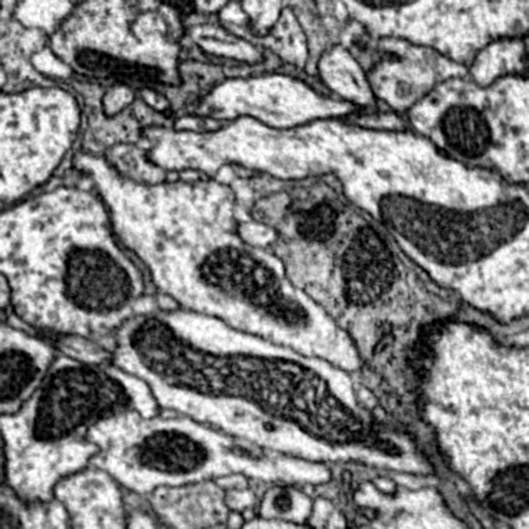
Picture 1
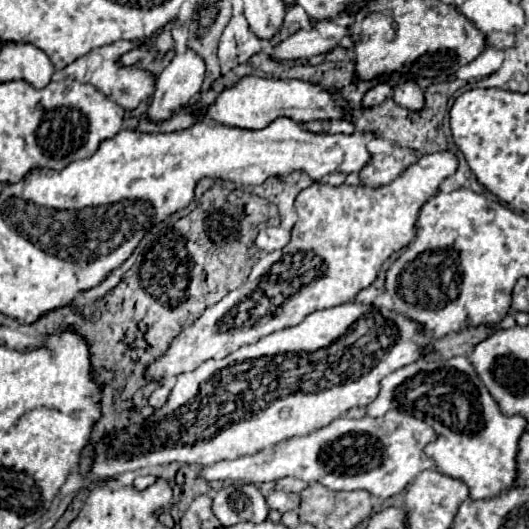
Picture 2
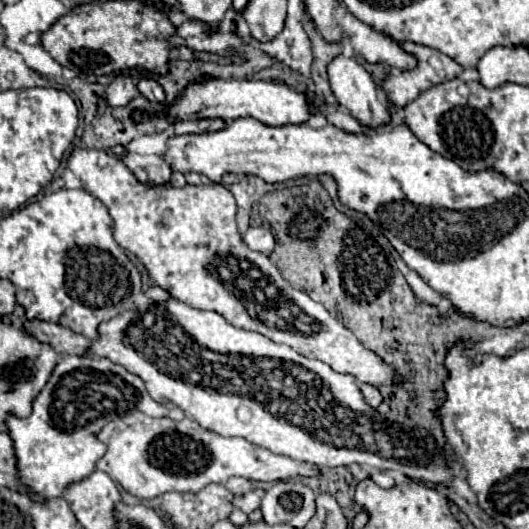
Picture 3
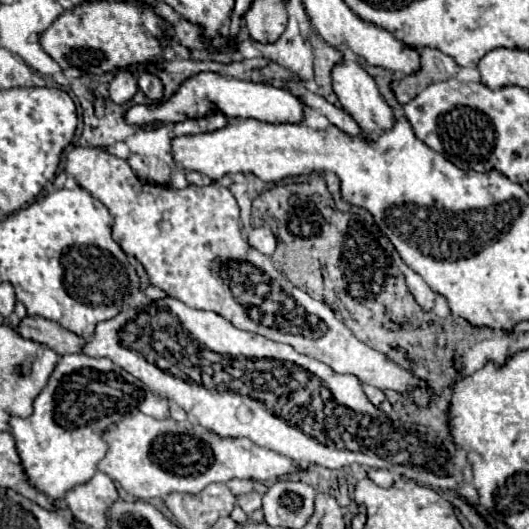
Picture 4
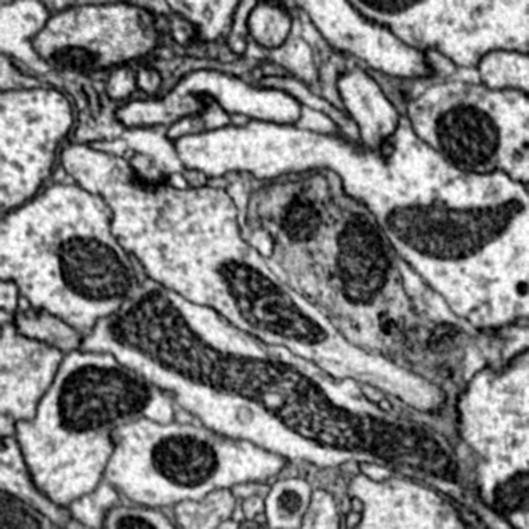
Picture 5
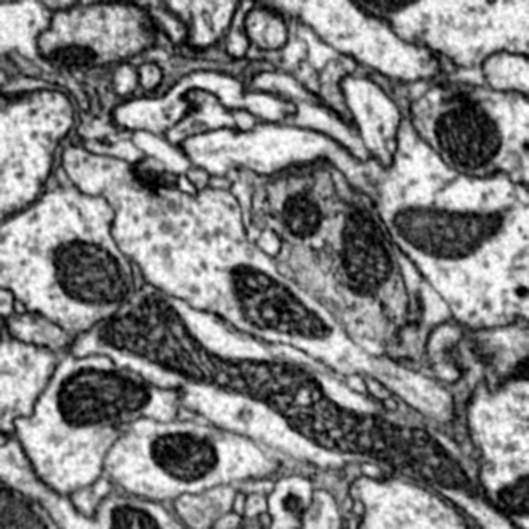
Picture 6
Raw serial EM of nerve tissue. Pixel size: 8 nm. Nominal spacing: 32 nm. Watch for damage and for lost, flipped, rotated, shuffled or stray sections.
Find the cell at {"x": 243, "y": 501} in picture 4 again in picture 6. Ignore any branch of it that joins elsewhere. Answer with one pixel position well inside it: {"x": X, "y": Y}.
{"x": 256, "y": 505}

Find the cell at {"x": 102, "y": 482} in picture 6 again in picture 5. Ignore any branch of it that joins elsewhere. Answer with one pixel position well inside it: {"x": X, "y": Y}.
{"x": 89, "y": 509}

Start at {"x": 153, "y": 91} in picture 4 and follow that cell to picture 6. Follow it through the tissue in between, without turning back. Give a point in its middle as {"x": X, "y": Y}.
{"x": 150, "y": 76}

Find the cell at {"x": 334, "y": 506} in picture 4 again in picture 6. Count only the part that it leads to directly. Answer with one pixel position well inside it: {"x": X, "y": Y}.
{"x": 323, "y": 520}

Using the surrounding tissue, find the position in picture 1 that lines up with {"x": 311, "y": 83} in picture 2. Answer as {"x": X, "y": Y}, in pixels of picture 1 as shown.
{"x": 216, "y": 81}

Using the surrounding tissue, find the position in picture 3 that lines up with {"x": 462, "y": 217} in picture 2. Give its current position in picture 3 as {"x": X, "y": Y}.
{"x": 66, "y": 217}

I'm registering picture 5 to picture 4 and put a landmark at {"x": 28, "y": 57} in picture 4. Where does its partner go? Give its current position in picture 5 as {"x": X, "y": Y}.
{"x": 22, "y": 59}

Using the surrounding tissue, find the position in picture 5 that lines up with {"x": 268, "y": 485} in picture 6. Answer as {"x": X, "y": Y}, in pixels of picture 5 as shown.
{"x": 267, "y": 486}

